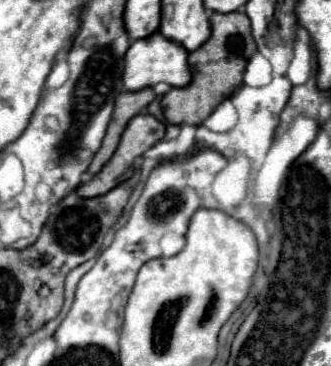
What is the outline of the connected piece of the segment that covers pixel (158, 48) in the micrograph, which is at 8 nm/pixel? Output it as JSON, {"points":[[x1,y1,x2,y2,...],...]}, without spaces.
{"points":[[155,32,149,38,135,40,127,54,125,54,125,70,123,70,123,82,129,92,155,86,159,82,165,82,169,86,187,86,191,82,191,68,187,64,187,50,179,46,179,42,171,42,169,38,163,38,163,34]]}

